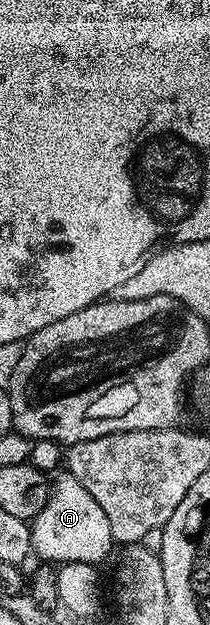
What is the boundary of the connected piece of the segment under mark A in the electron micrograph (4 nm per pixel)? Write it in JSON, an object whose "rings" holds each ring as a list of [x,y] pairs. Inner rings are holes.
{"rings":[[[67,473],[61,475],[61,479],[58,480],[57,483],[55,480],[55,482],[51,484],[46,505],[37,513],[35,519],[31,520],[30,526],[32,528],[32,550],[37,556],[40,554],[41,557],[44,558],[41,560],[47,561],[52,565],[61,565],[68,562],[84,562],[93,565],[99,564],[99,559],[106,558],[108,555],[108,550],[110,550],[111,547],[114,547],[114,540],[112,534],[110,533],[110,521],[106,521],[106,513],[102,513],[102,508],[98,505],[98,501],[94,501],[94,497],[90,497],[90,493],[86,493],[86,489],[82,489],[82,485],[73,475],[69,475]]]}

